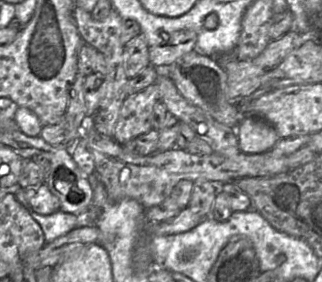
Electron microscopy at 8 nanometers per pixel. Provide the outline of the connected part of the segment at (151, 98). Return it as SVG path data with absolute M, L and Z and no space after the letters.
M156 83L127 96L120 108L113 139L120 145L152 130L152 112L160 92Z

